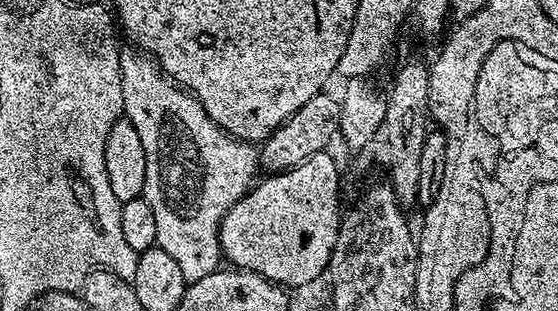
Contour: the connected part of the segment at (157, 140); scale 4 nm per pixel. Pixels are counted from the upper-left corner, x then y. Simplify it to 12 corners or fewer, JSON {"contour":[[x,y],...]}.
{"contour":[[141,49],[122,114],[144,144],[156,245],[187,284],[223,262],[218,227],[259,148],[208,117]]}

